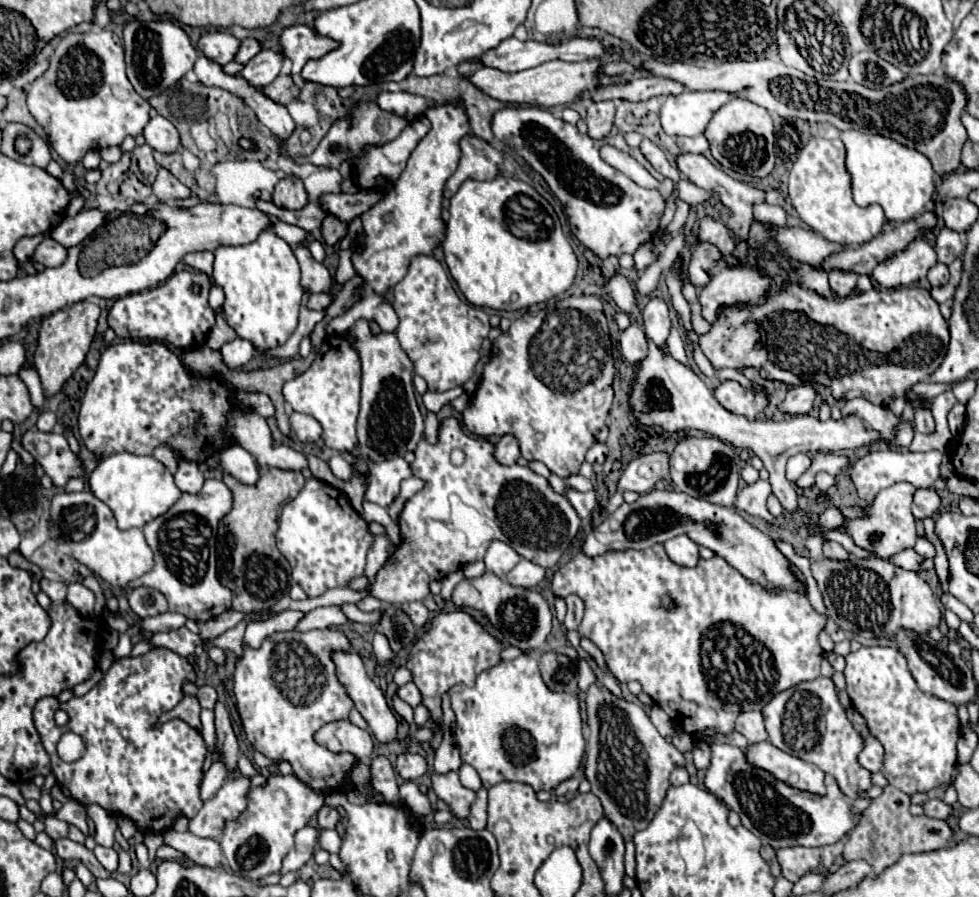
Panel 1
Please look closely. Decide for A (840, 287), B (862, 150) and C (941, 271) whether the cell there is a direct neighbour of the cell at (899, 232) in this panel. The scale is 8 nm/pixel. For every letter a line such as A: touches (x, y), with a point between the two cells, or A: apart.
A: touches (845, 269)
B: touches (916, 216)
C: apart

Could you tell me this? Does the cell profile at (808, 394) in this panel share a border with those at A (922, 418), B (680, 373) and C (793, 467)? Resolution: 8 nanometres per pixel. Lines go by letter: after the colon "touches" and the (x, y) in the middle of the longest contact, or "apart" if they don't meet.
A: apart
B: touches (800, 414)
C: apart

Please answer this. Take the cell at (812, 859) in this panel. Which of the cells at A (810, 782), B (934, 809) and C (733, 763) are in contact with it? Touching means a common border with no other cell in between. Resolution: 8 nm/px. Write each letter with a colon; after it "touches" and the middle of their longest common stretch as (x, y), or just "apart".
A: apart
B: apart
C: touches (798, 845)

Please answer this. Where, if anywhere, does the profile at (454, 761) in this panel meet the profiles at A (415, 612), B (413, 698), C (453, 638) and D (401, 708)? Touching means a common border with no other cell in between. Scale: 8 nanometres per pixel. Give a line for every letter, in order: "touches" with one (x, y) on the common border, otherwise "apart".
A: apart
B: apart
C: touches (441, 707)
D: apart

